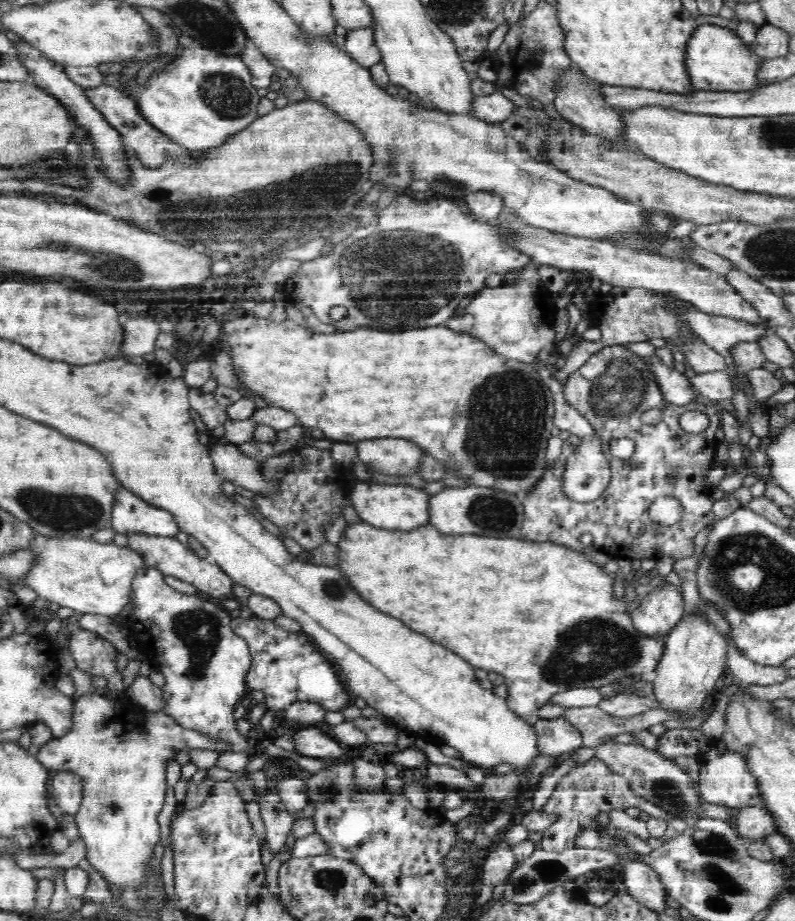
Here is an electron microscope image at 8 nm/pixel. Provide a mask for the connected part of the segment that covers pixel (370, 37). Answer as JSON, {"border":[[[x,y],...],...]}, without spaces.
{"border":[[[358,26],[346,32],[344,49],[349,52],[360,66],[371,67],[381,60],[371,26]]]}

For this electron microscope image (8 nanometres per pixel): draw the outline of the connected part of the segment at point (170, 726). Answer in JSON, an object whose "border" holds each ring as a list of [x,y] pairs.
{"border":[[[126,689],[118,692],[118,694],[112,694],[109,692],[108,695],[113,695],[114,698],[106,698],[105,695],[100,696],[98,694],[86,694],[86,696],[80,697],[80,700],[73,704],[71,726],[66,731],[66,734],[53,738],[46,745],[42,746],[40,751],[37,753],[37,756],[38,761],[40,761],[48,770],[54,770],[54,772],[57,773],[60,771],[72,771],[81,777],[83,782],[83,800],[77,815],[74,815],[74,819],[79,830],[79,836],[86,849],[85,858],[90,861],[90,864],[94,866],[94,868],[96,868],[108,882],[113,896],[117,896],[115,893],[116,890],[120,889],[123,892],[127,887],[126,884],[138,886],[138,880],[142,878],[142,872],[144,872],[142,860],[146,860],[146,858],[150,856],[150,852],[152,852],[159,839],[160,826],[158,824],[158,816],[162,810],[162,804],[164,804],[164,800],[166,800],[166,788],[168,788],[166,785],[166,768],[168,768],[168,762],[176,760],[176,755],[179,752],[187,752],[190,754],[192,750],[212,750],[220,754],[228,754],[228,752],[234,751],[234,743],[218,739],[216,736],[212,736],[210,734],[204,734],[202,731],[186,728],[180,725],[174,717],[164,713],[163,711],[150,711],[142,708],[140,705],[133,703],[131,698],[128,697]]]}

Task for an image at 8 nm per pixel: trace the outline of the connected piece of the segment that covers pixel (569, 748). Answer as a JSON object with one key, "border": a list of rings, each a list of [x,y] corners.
{"border":[[[538,720],[533,728],[537,736],[537,756],[554,758],[554,766],[563,762],[576,748],[583,746],[582,736],[568,722]]]}

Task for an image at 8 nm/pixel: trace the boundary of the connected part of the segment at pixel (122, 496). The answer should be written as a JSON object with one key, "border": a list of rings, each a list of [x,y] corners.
{"border":[[[119,483],[112,494],[111,527],[116,533],[141,532],[176,537],[180,531],[175,514],[154,506]]]}

